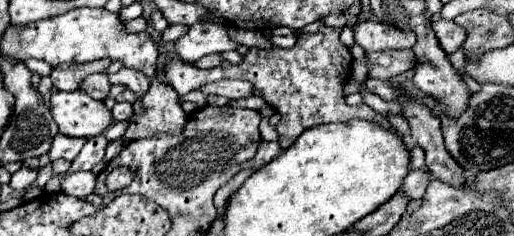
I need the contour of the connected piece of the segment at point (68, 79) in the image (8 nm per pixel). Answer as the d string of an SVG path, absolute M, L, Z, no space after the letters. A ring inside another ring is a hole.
M102 59L102 61L92 61L92 63L62 63L58 67L54 67L52 71L52 83L56 91L76 91L80 89L80 83L84 81L84 77L92 75L92 73L104 73L104 69L110 65L110 59Z

